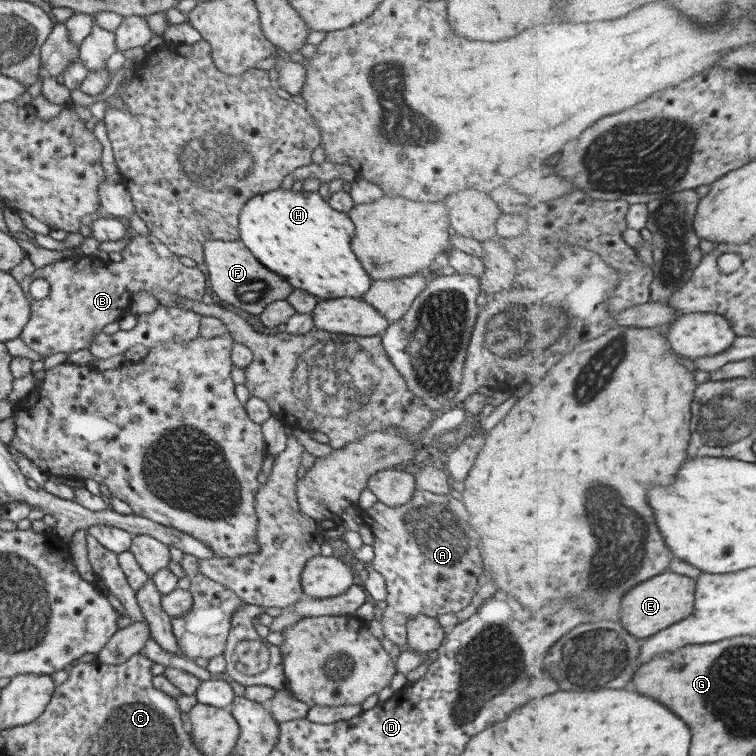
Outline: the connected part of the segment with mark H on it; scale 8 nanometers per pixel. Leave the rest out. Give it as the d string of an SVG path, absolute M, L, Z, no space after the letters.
M280 187L246 200L238 214L240 241L259 264L283 276L287 284L320 300L357 299L372 285L349 248L353 223L348 213L329 208L317 192Z

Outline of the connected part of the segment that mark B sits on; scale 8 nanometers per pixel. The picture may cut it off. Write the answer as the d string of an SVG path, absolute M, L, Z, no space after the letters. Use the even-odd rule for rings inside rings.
M150 233L147 236L134 235L128 246L120 252L122 259L119 262L100 260L95 256L74 256L60 261L49 263L42 268L37 268L18 283L23 296L29 305L29 320L23 326L18 336L24 344L34 350L39 356L51 356L61 352L69 354L87 348L89 341L97 335L105 324L117 321L121 315L128 312L131 298L137 292L149 292L158 304L163 306L176 306L175 300L201 301L205 294L205 278L198 266L187 267L181 264L178 256L174 255L163 243L158 242ZM43 278L49 285L49 293L43 299L35 300L29 295L31 281Z

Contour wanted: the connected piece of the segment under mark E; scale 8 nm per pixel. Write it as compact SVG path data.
M675 569L663 572L643 584L637 584L635 590L623 594L620 622L638 639L649 639L657 632L692 616L695 612L696 592L697 578L678 574Z

